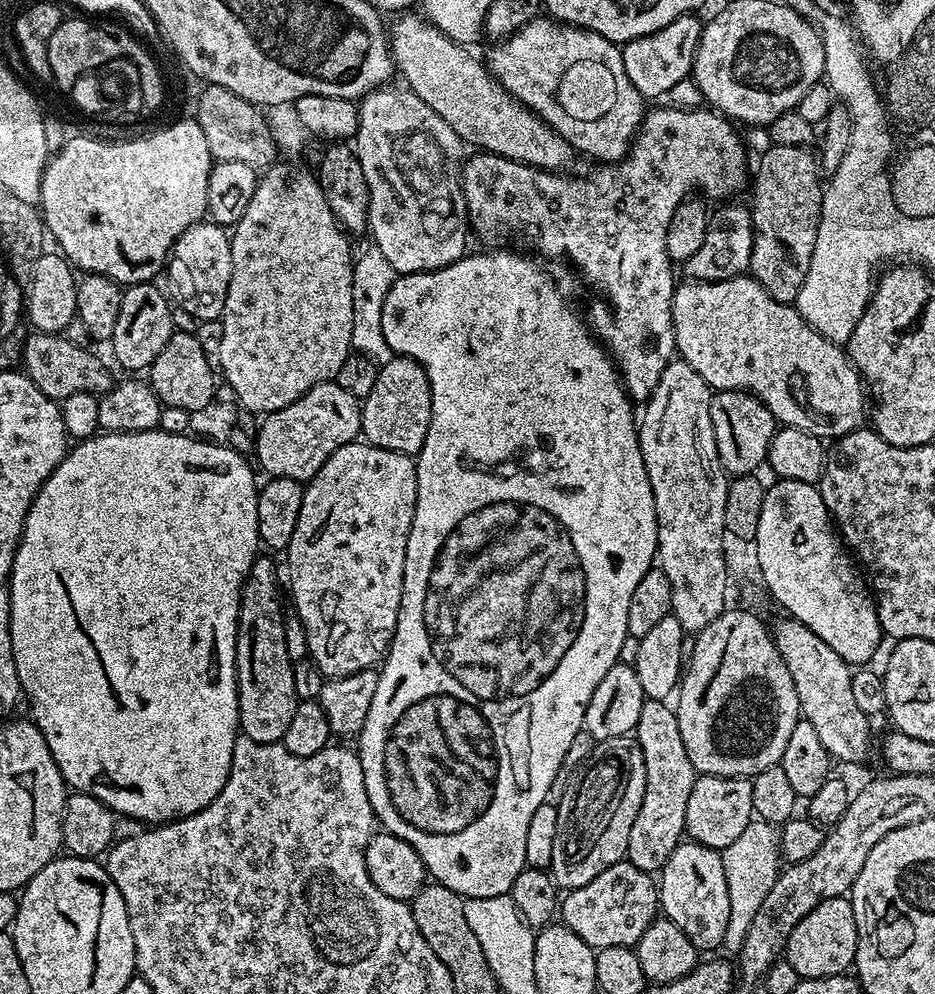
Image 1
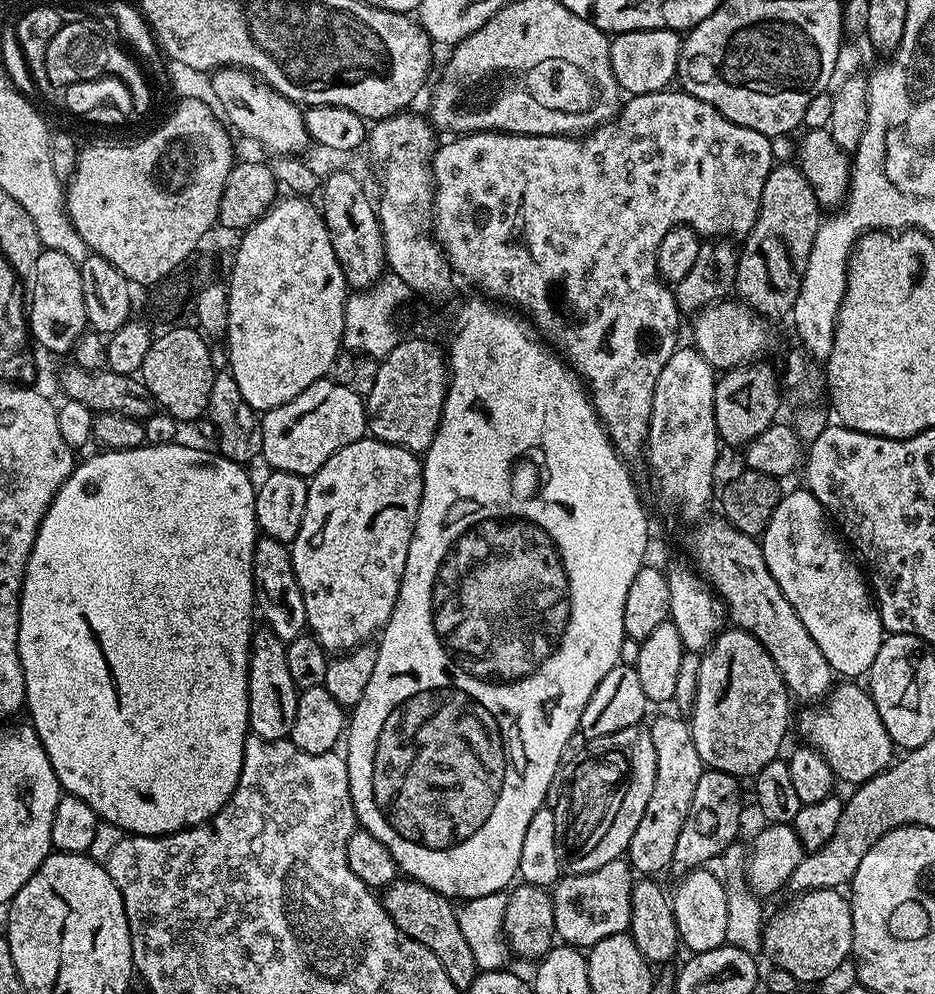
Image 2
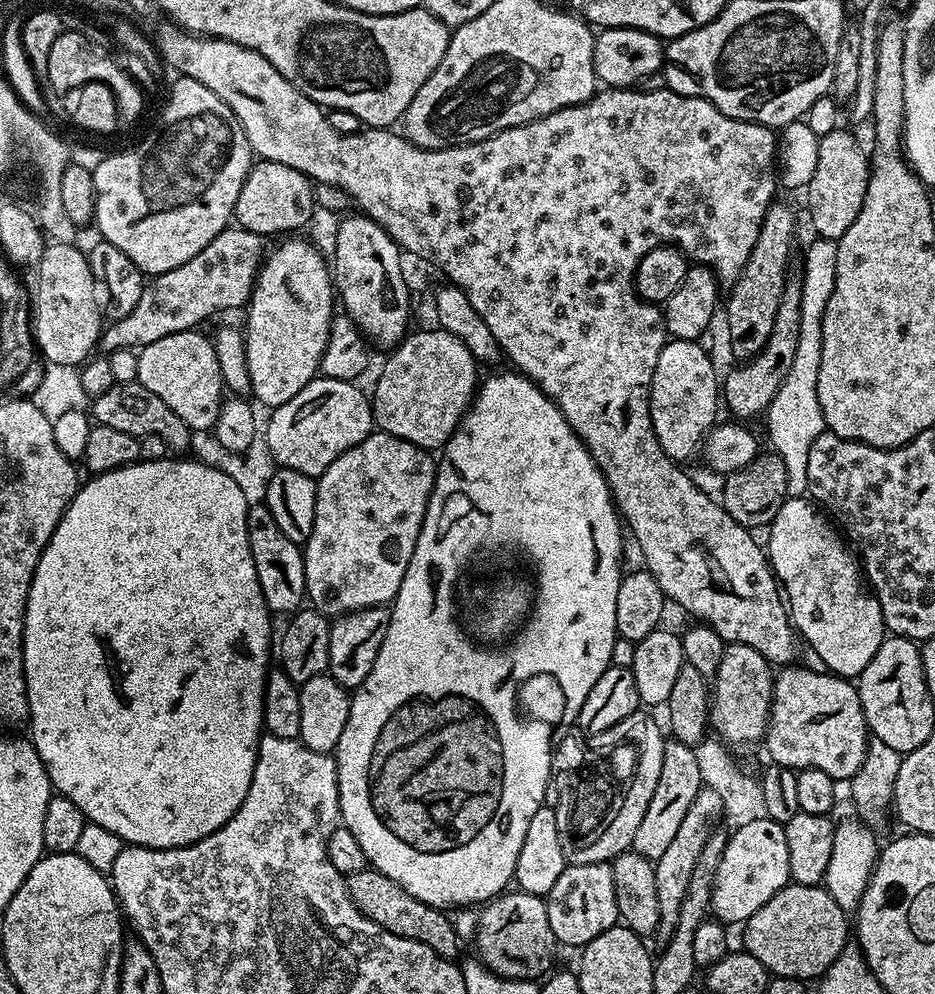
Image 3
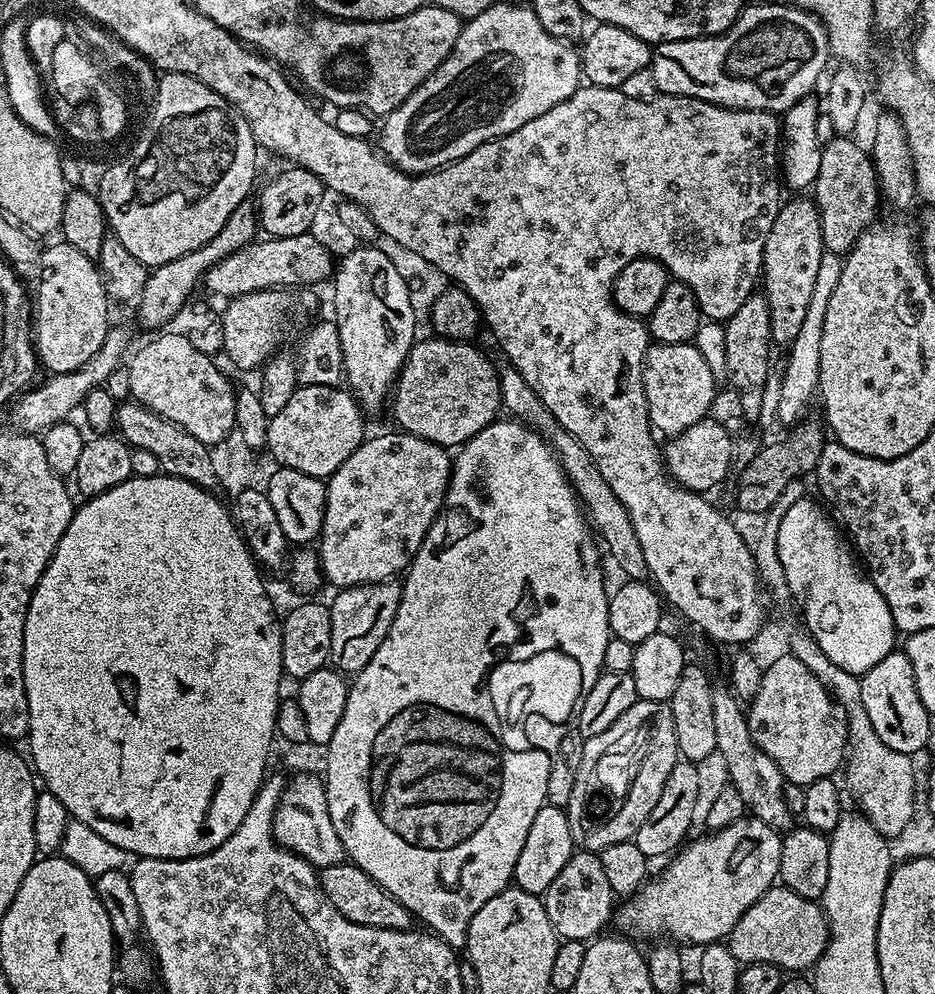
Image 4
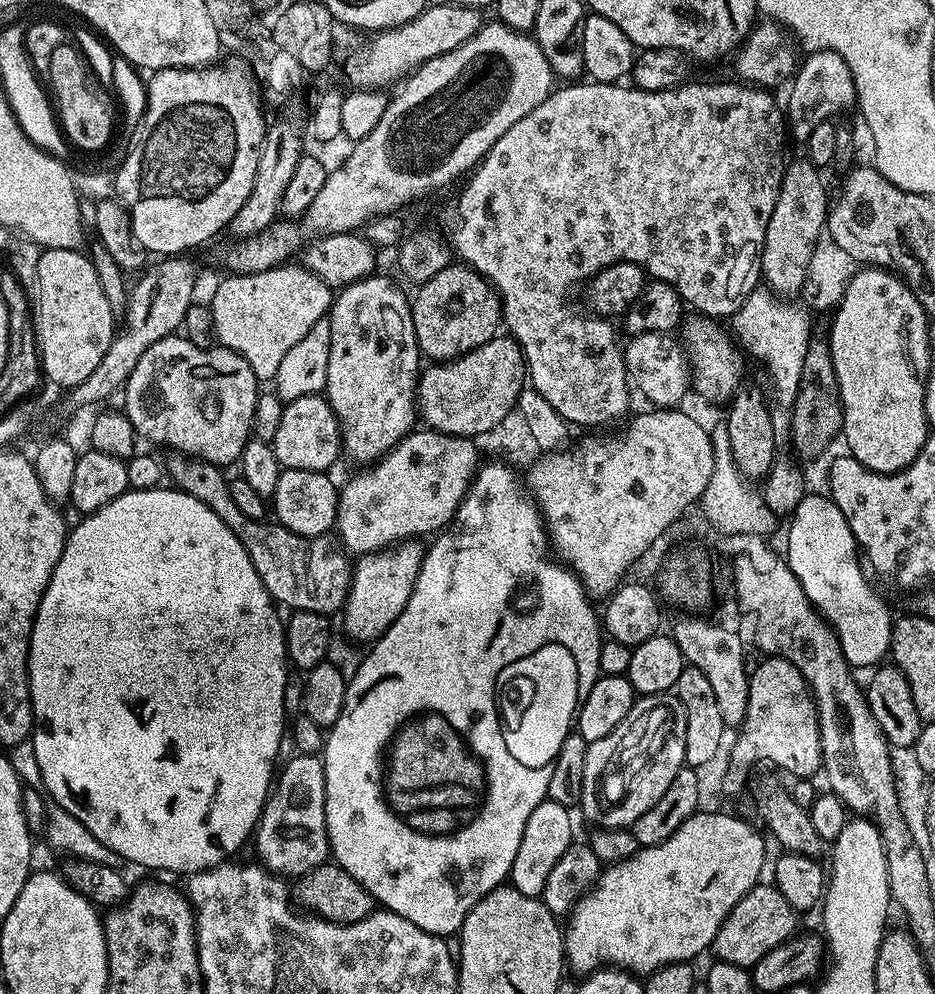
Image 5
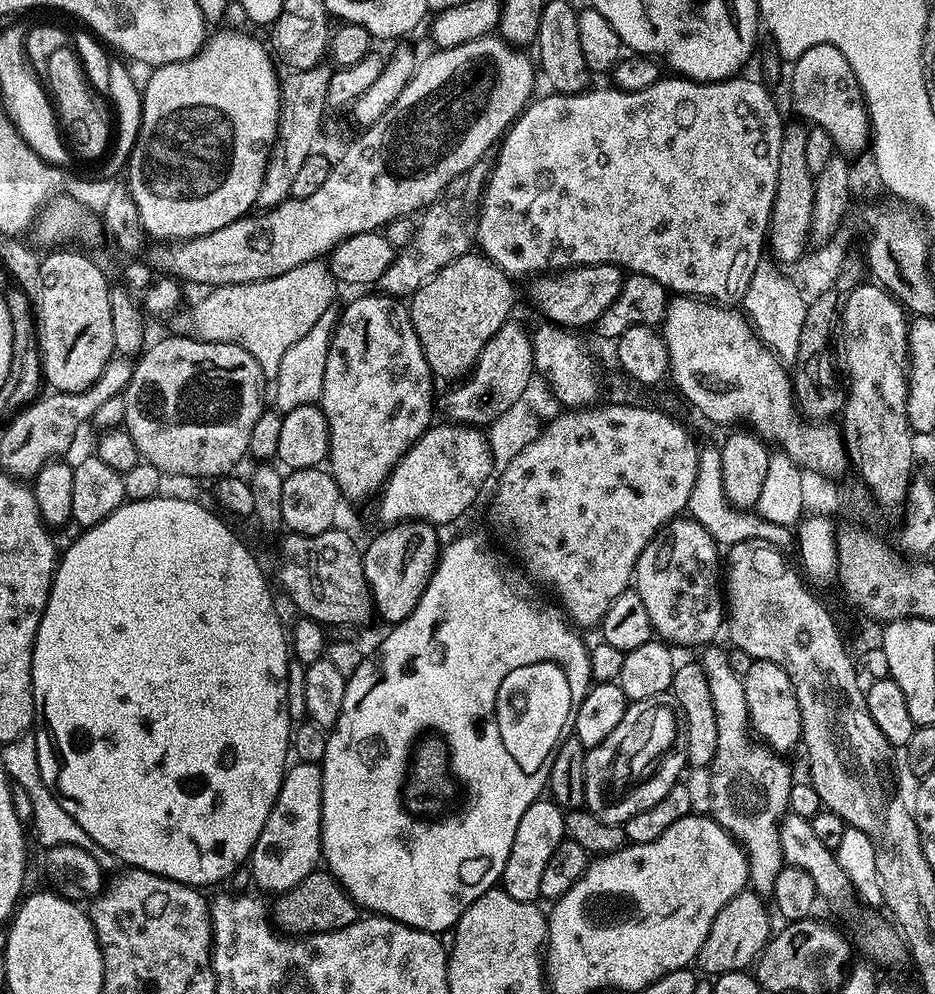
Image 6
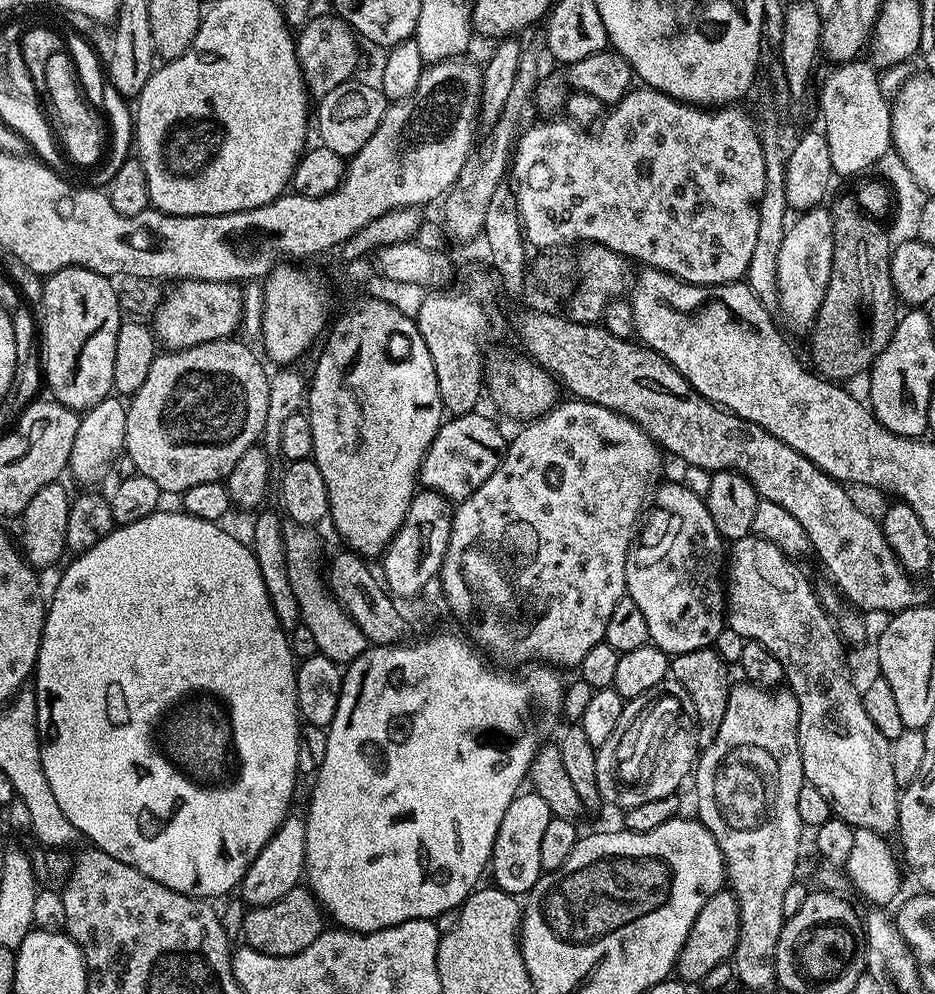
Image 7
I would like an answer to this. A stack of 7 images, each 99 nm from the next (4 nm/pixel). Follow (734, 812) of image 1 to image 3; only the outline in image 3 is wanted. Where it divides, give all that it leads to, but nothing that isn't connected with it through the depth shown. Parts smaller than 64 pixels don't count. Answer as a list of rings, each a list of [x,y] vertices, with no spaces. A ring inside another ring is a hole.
[[[701,787],[699,794],[690,802],[690,810],[686,810],[686,818],[682,818],[682,826],[678,834],[670,841],[670,847],[662,854],[662,858],[654,861],[654,883],[658,889],[658,910],[660,911],[660,926],[658,936],[667,942],[676,932],[679,922],[679,911],[682,910],[683,898],[686,896],[687,886],[697,865],[699,854],[703,846],[721,823],[720,815],[724,812],[725,797],[714,788]]]

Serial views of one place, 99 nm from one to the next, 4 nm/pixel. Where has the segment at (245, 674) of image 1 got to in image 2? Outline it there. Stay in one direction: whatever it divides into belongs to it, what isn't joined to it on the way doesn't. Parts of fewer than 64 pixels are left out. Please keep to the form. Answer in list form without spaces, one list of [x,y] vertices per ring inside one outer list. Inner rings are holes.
[[[260,626],[252,634],[252,651],[248,654],[248,726],[251,735],[267,740],[282,740],[292,735],[294,714],[298,710],[298,689],[286,666],[286,645],[267,626]]]

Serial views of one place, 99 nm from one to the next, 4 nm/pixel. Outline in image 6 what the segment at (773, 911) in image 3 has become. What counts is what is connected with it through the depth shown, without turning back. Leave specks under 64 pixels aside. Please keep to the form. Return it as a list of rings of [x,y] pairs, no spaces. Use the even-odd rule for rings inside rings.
[[[745,890],[730,898],[730,902],[718,910],[710,926],[710,934],[706,934],[706,942],[702,942],[700,953],[694,961],[701,973],[715,978],[724,972],[747,969],[764,951],[770,939],[770,931],[768,932],[768,912],[759,899],[763,900],[755,891]]]

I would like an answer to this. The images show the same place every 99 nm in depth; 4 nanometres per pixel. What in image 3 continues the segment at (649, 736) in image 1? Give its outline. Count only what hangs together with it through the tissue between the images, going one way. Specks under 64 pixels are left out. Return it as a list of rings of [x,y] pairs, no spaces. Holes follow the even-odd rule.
[[[665,743],[662,775],[658,777],[654,798],[650,798],[650,806],[634,834],[631,851],[642,854],[642,858],[653,862],[662,858],[662,854],[670,847],[670,841],[677,836],[682,818],[686,818],[686,810],[690,810],[690,802],[694,802],[701,787],[696,748],[690,744]]]

